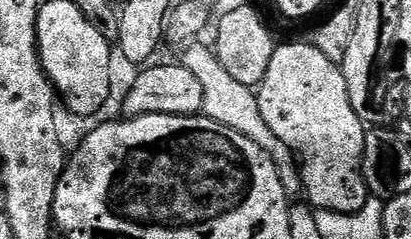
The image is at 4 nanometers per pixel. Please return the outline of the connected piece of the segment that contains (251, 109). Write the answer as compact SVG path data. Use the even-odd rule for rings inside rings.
M190 43L185 46L186 54L180 57L180 63L188 71L192 71L192 75L196 75L200 88L204 91L202 113L207 117L211 117L216 123L220 123L224 127L252 139L252 143L259 145L274 160L287 194L301 194L303 187L299 162L294 154L290 152L290 149L284 147L284 143L280 143L280 139L276 139L276 135L272 135L272 131L268 131L268 127L260 115L255 90L244 83L236 83L236 79L232 79L232 75L228 75L228 71L224 71L224 63L220 63L218 54L214 52L209 44L198 44L202 43Z

